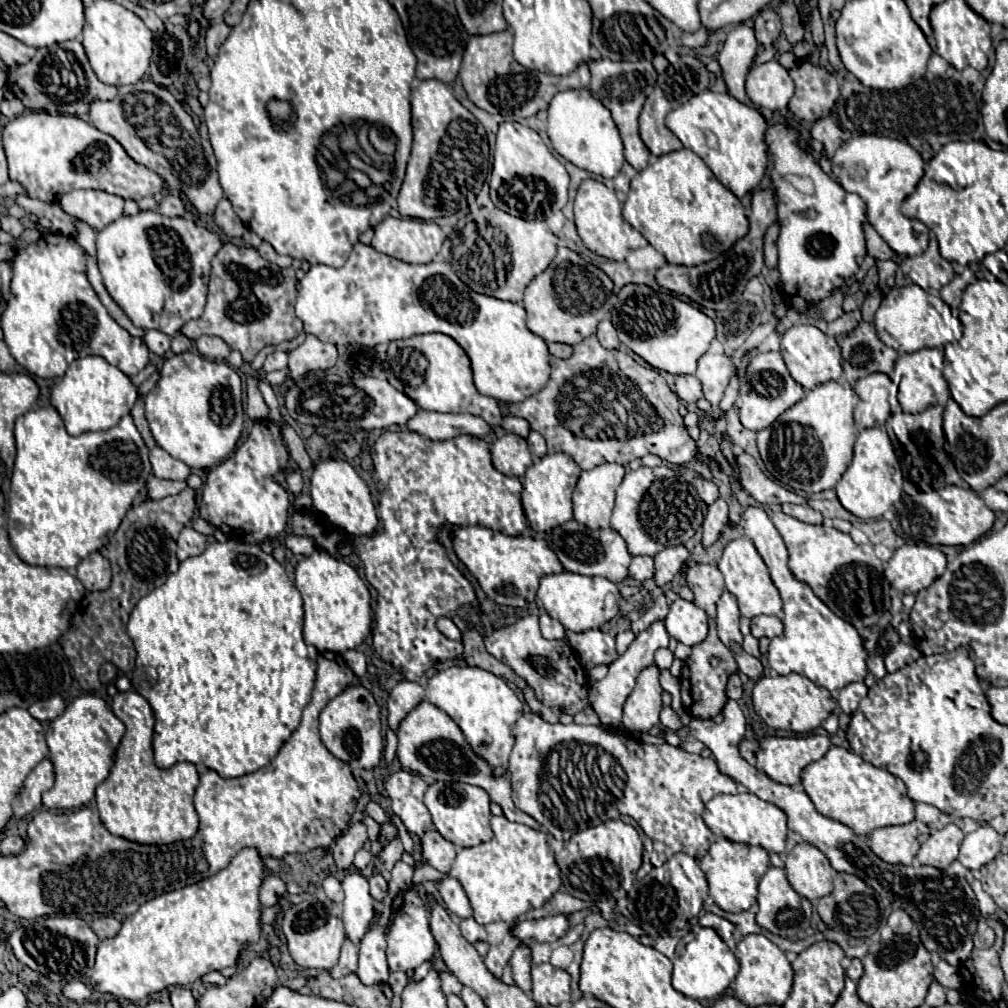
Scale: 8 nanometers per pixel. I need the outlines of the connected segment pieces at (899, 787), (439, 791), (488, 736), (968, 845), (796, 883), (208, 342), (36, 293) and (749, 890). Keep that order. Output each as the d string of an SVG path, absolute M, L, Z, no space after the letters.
M831 746L821 760L811 762L801 774L801 784L817 812L849 826L859 836L869 836L875 828L915 820L915 802L907 796L907 788L899 778L839 746Z
M431 782L425 792L425 806L433 816L433 824L439 834L453 842L455 846L477 846L493 838L493 830L489 826L491 810L489 810L489 796L483 788L461 784L461 782Z
M451 666L429 678L427 700L453 718L453 722L463 730L473 750L481 758L485 758L497 774L507 772L507 760L513 750L511 730L517 718L523 714L523 706L503 678L481 668Z
M989 824L979 826L975 832L965 836L957 860L969 870L979 870L999 854L999 840L999 834Z
M797 844L785 858L785 874L793 890L807 900L817 900L833 890L835 870L831 868L827 856L807 844Z
M201 336L197 342L195 342L195 346L197 346L197 350L205 356L205 358L209 358L209 360L217 360L217 362L223 362L223 360L227 360L229 358L229 346L221 340L221 338L217 338L217 336Z
M45 234L45 238L41 238L39 242L17 250L15 256L11 258L11 270L13 270L11 298L7 302L5 312L1 314L1 328L5 334L3 340L9 346L11 356L29 374L39 378L61 378L69 368L69 364L73 362L73 358L91 356L91 354L103 356L109 364L117 366L127 376L135 376L137 372L141 372L149 364L149 350L145 348L143 340L133 338L125 328L121 328L109 316L105 306L99 302L95 290L89 284L85 250L79 246L79 242L73 236L57 236L57 234Z
M717 838L709 852L699 860L701 870L709 882L709 896L725 912L743 912L757 906L757 884L769 870L769 854L761 846L735 844L727 838Z

